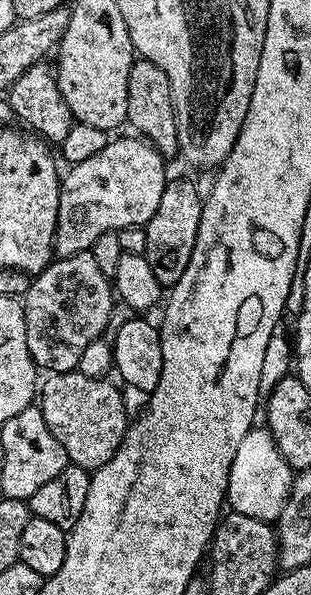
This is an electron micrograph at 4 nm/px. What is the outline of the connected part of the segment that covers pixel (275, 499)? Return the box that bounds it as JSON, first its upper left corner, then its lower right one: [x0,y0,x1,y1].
[226,428,295,522]

